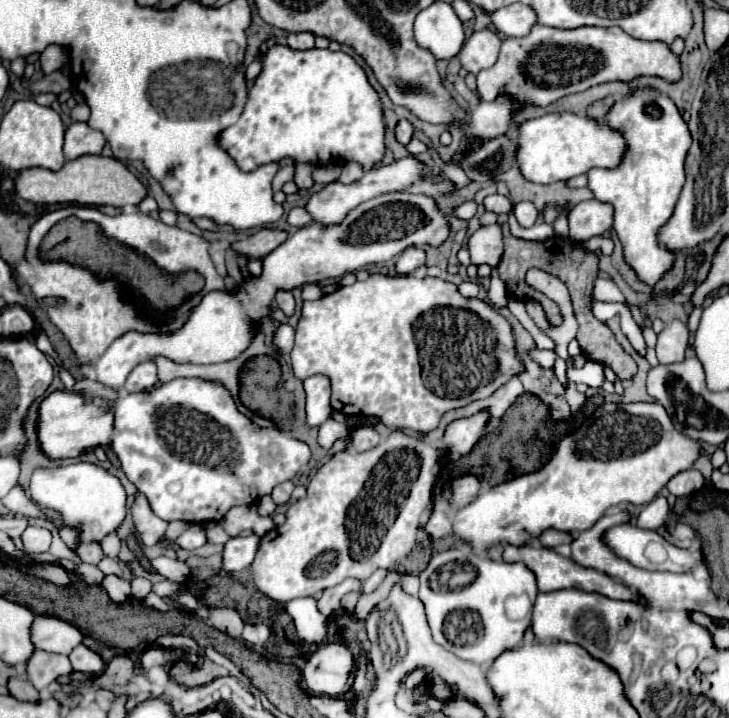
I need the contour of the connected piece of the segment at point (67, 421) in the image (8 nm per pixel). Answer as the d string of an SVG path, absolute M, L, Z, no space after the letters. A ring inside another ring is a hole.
M53 392L41 402L39 410L39 440L41 450L49 458L77 458L81 452L111 442L113 432L113 410L91 404L93 400L85 394L75 392Z

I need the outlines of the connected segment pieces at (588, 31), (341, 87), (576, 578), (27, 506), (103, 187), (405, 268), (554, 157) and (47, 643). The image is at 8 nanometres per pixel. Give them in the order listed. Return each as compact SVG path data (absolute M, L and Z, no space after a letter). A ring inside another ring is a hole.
M535 24L527 36L503 40L497 62L477 74L477 92L487 102L499 96L515 96L521 106L547 106L567 94L583 92L611 80L629 82L639 74L677 82L681 78L681 66L663 42L635 40L621 28L583 26L559 30Z
M273 44L267 52L261 52L257 60L261 60L261 72L247 92L241 118L217 138L219 146L243 172L253 172L263 164L279 162L283 158L291 158L295 164L313 166L343 166L357 162L365 172L381 164L385 156L385 116L381 98L353 56L329 48L293 50L283 44Z
M507 544L503 548L503 560L505 562L523 562L535 574L539 592L577 588L577 590L595 592L595 594L601 594L601 596L607 596L607 598L613 598L613 600L633 600L633 602L639 602L639 594L637 592L631 592L623 584L617 584L605 572L599 572L599 570L593 570L593 568L585 568L585 566L573 562L571 558L565 558L565 556L557 554L553 548L545 548L545 546L537 546L537 544L527 544L527 546L511 546L511 544Z
M15 486L7 496L5 496L5 506L11 514L23 514L23 516L33 516L33 502L27 498L23 486Z
M81 156L67 160L61 170L29 168L15 174L15 194L33 204L87 204L87 206L137 206L145 196L145 186L115 158Z
M407 248L399 256L399 260L395 264L395 270L397 270L397 274L405 276L405 274L411 274L413 270L417 270L423 264L425 264L425 252L421 248Z
M553 112L525 120L517 126L517 166L525 180L535 184L551 184L585 174L591 168L615 168L625 152L625 140L619 132L609 130L599 120L581 114Z
M35 616L33 628L31 628L31 638L37 650L47 650L55 654L69 654L77 644L81 644L83 634L53 616Z

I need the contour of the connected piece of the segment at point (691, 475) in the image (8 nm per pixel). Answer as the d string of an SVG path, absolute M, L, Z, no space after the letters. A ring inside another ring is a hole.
M691 468L691 470L679 472L677 476L673 476L673 478L669 480L667 488L669 488L669 492L671 492L673 496L689 496L689 494L701 490L703 484L705 484L705 478L701 476L701 472Z

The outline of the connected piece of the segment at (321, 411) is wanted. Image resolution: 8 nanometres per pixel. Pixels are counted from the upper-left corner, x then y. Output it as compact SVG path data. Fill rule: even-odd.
M311 376L303 382L305 386L305 420L307 426L321 426L327 418L331 418L333 408L329 406L329 394L331 394L331 384L325 376Z

